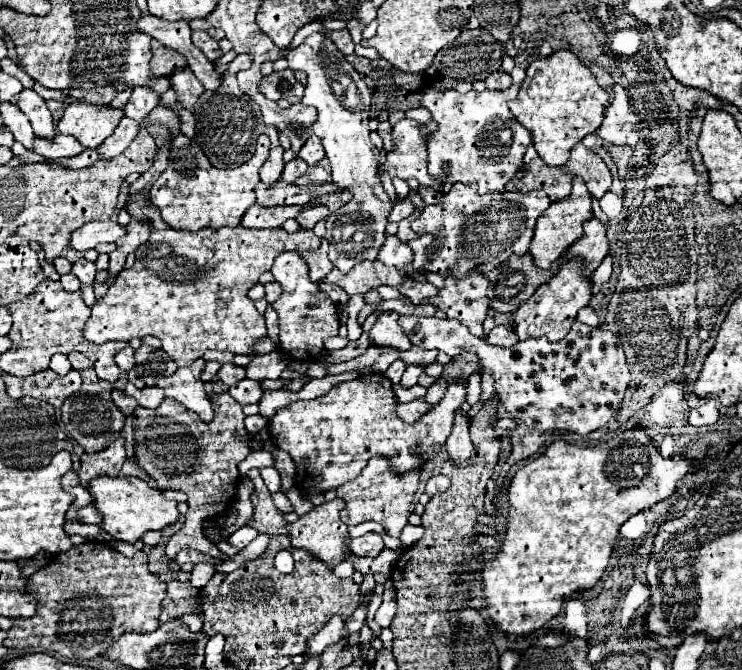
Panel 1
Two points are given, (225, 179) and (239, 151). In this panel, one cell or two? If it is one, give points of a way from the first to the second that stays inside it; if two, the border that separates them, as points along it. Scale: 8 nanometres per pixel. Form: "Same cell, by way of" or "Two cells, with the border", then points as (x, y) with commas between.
Two cells, with the border (211, 164), (220, 169), (239, 167), (242, 163), (248, 162), (251, 159), (256, 150), (257, 142)

